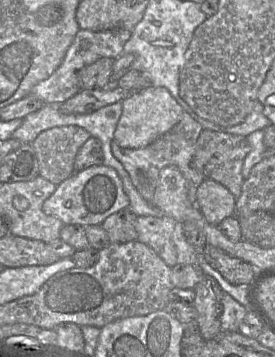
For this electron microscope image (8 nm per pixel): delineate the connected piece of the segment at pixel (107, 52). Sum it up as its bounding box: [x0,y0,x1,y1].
[28,29,132,104]

